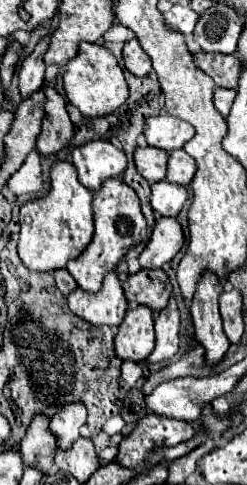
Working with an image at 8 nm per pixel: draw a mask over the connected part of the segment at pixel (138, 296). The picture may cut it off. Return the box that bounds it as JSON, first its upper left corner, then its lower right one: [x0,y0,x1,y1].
[123,269,171,311]

